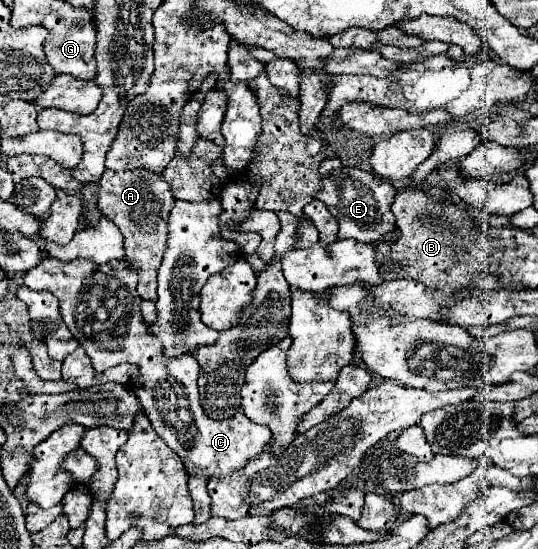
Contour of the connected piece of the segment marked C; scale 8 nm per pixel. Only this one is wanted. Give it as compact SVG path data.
M45 258L39 266L23 274L23 282L33 290L49 290L59 300L63 322L85 348L97 372L105 372L119 362L139 366L139 378L133 390L155 432L183 460L187 474L203 474L207 478L225 476L245 466L247 460L263 450L265 442L271 438L271 430L267 430L267 426L247 420L243 412L237 412L227 420L211 420L203 412L197 392L197 360L189 354L181 358L167 358L161 354L163 346L147 334L147 322L141 320L141 298L135 288L137 284L119 282L119 276L131 272L125 260L107 262L101 266L89 260L75 260L67 264L57 260L57 272L49 272L49 264L55 268L55 260Z

